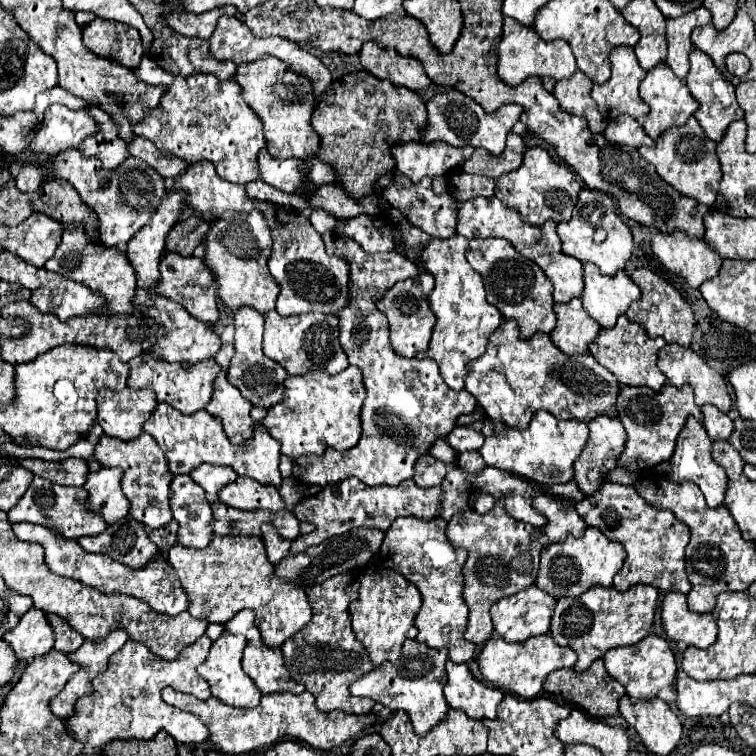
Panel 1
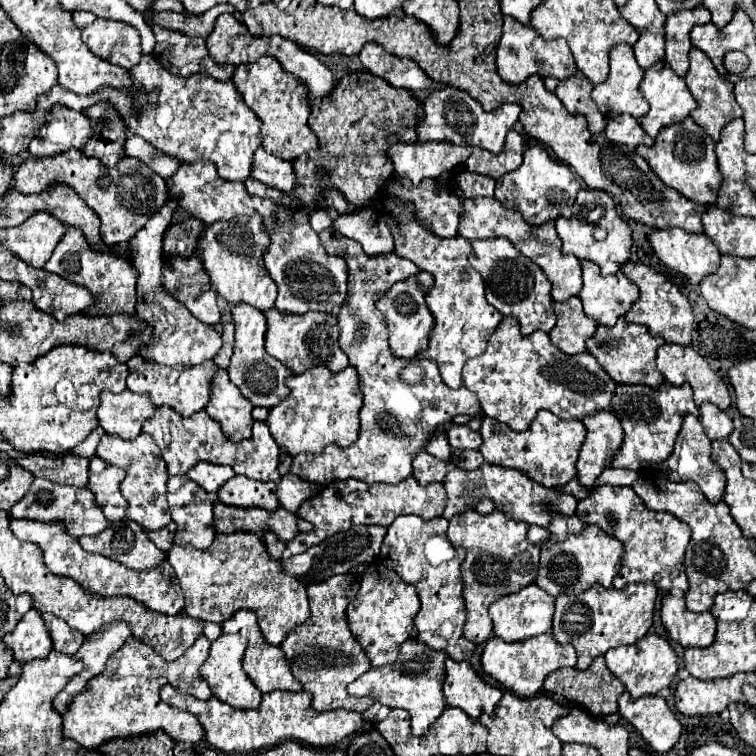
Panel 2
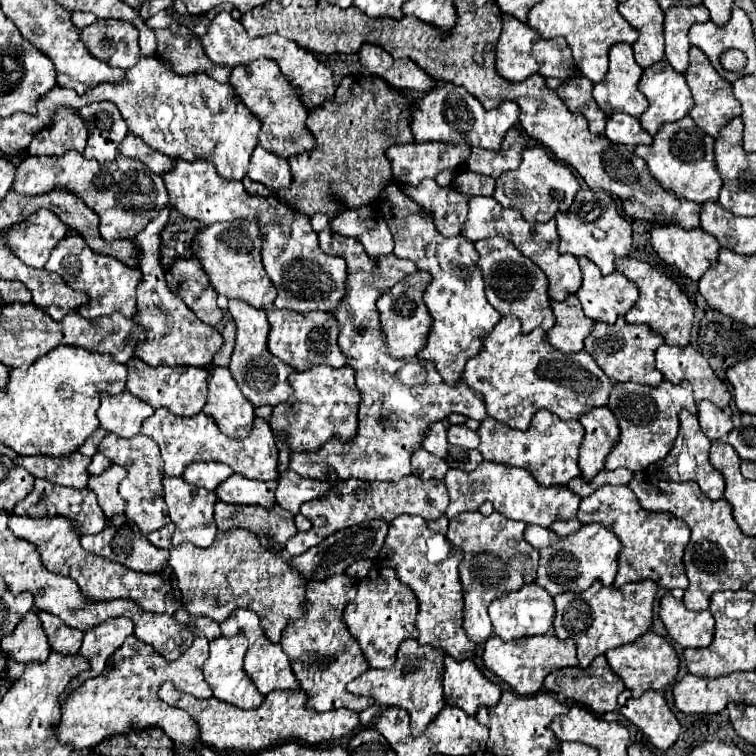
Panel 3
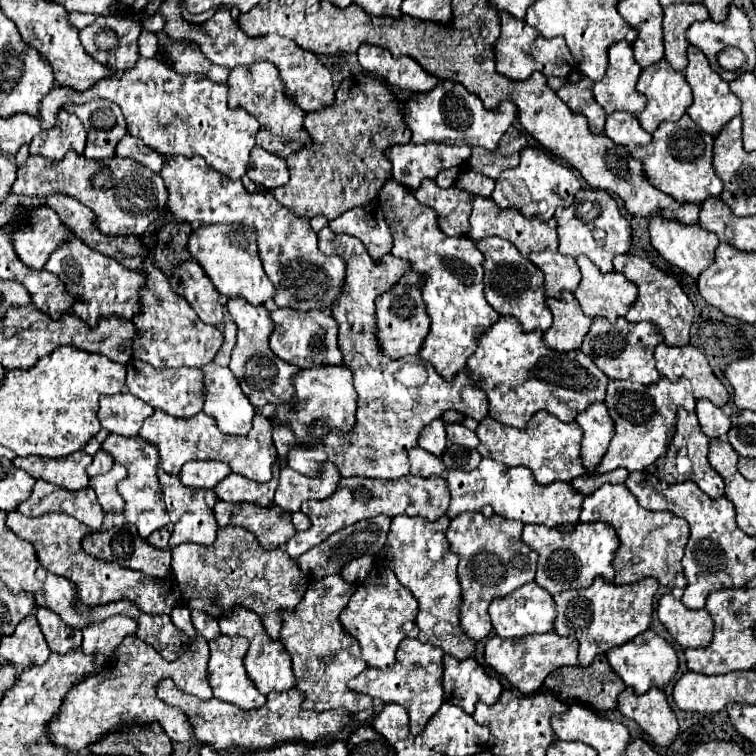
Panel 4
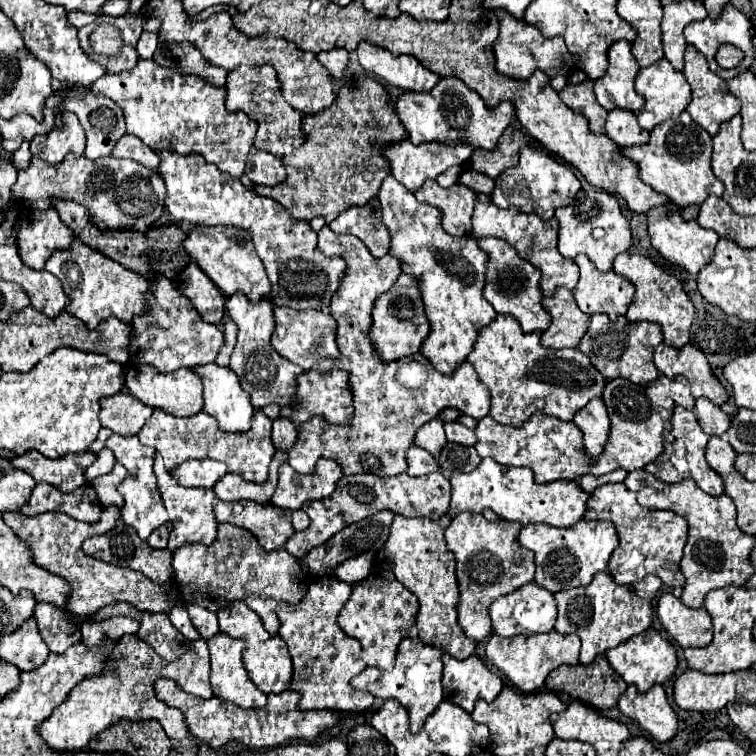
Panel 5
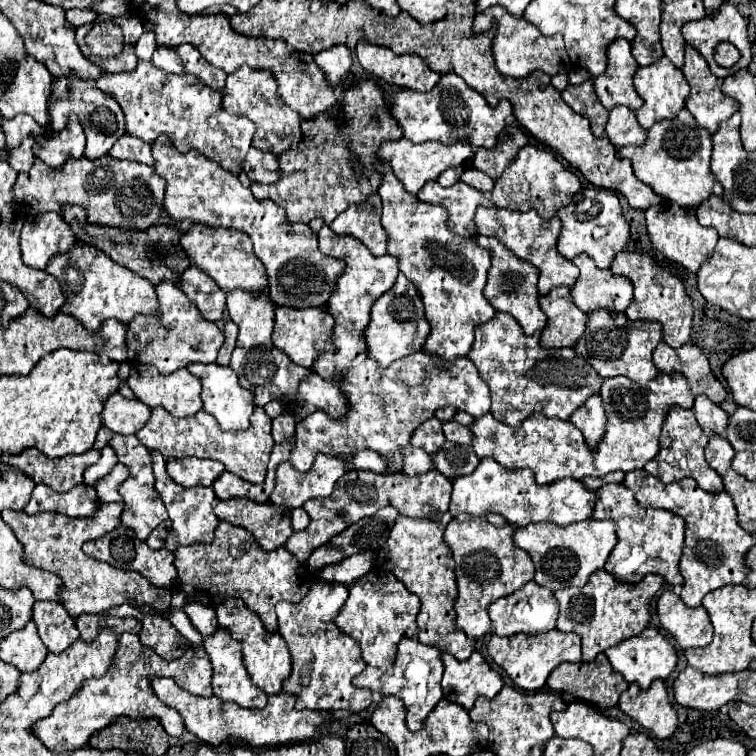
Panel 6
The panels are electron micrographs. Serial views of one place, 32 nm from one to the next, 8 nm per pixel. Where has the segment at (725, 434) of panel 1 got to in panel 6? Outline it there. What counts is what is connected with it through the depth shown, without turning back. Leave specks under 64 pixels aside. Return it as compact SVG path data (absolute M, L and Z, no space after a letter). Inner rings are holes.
M698 396L694 402L694 414L702 430L712 436L712 434L722 434L728 426L728 414L718 406L712 404L706 396Z

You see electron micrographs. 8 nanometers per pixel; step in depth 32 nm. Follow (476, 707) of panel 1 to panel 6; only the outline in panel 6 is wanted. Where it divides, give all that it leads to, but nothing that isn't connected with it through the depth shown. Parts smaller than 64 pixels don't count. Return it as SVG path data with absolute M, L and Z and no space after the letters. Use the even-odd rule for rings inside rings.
M474 652L468 660L462 662L454 656L442 654L442 662L444 696L466 710L472 710L478 696L492 700L504 686L500 674L496 674L478 652Z

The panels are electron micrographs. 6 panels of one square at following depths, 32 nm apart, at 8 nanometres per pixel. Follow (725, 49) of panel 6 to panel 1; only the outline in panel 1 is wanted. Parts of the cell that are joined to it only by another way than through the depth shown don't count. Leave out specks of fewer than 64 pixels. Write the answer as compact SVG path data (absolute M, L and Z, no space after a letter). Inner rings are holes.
M730 54L726 58L726 68L732 76L738 76L742 78L748 70L750 70L750 60L744 56L744 54Z

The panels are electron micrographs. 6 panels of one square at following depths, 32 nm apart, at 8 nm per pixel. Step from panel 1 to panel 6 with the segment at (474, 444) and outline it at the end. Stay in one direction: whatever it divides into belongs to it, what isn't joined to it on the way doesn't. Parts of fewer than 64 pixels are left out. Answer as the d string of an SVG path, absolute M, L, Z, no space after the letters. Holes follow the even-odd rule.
M454 420L452 422L444 422L442 428L444 428L444 434L446 434L446 440L456 442L456 444L470 444L472 438L474 438L470 428L466 428L466 426L462 426L462 424L454 422Z

